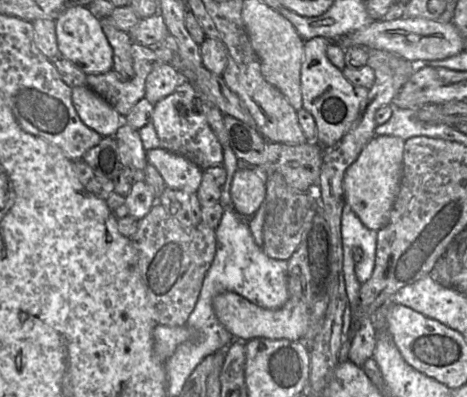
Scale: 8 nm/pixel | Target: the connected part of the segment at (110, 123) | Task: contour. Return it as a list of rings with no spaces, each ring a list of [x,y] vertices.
[[[87,86],[72,88],[72,103],[82,122],[102,137],[114,136],[123,117]]]

